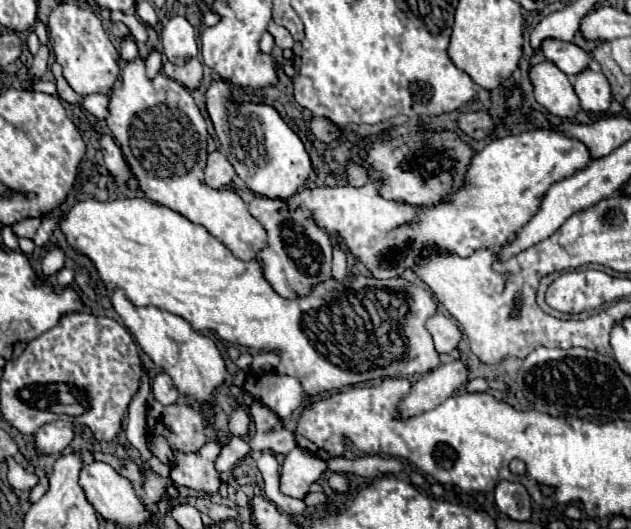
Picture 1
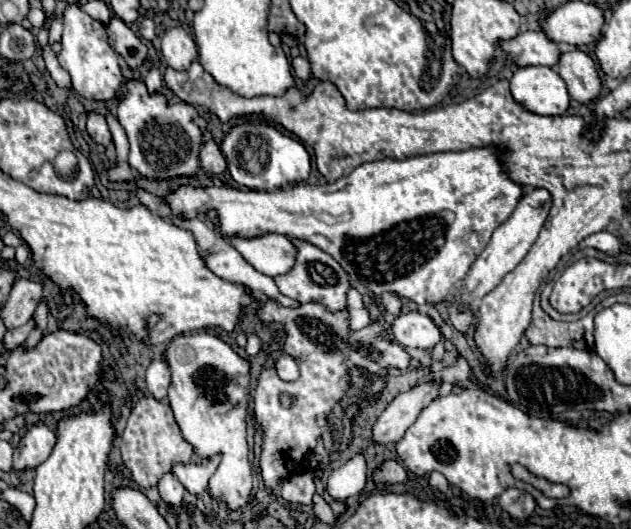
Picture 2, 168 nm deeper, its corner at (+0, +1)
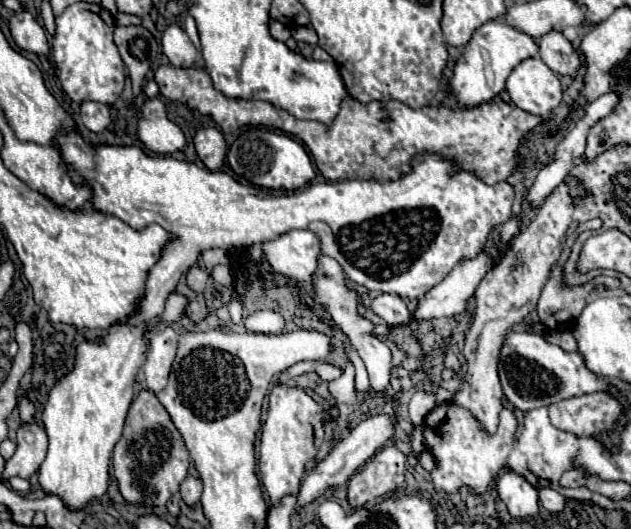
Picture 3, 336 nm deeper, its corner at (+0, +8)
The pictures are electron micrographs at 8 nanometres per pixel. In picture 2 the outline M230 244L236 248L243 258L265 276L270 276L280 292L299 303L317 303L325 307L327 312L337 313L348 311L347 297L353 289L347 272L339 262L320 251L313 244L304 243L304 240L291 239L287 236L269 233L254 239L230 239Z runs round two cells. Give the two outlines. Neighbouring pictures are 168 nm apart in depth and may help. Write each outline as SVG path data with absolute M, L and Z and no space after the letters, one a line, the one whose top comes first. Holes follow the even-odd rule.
M269 233L254 239L230 239L243 258L271 279L286 275L295 266L298 259L298 247L293 239L275 233Z
M294 239L294 245L298 247L298 259L295 266L286 275L276 276L274 282L280 292L289 298L294 298L299 303L317 303L325 307L327 312L337 313L348 311L347 297L353 289L347 272L339 265L339 262L327 254L320 251L313 244L304 243L304 240Z

